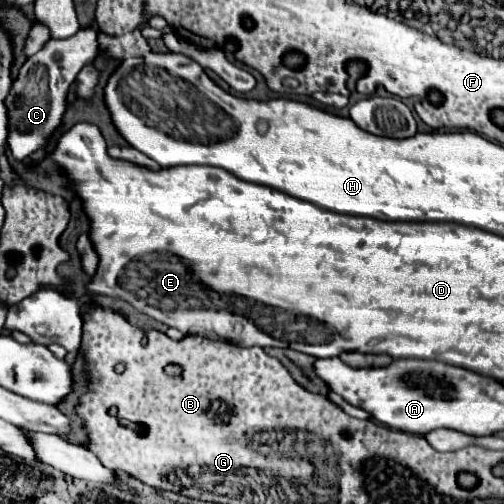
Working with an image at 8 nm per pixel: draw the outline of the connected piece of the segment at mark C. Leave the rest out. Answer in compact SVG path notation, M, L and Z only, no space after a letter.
M94 21L75 33L75 37L55 41L49 39L41 51L31 55L21 71L19 77L13 81L11 95L7 97L9 107L9 149L15 161L25 161L33 151L37 151L43 143L47 143L61 123L61 117L65 113L65 99L69 85L75 81L77 73L91 63L99 55L99 41L97 31L93 28Z

